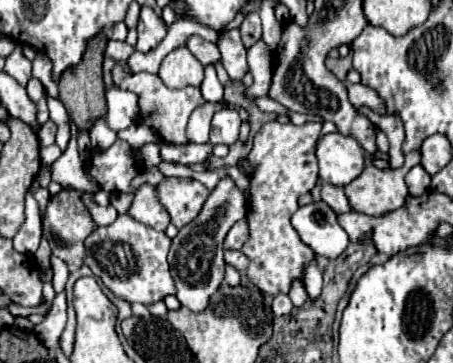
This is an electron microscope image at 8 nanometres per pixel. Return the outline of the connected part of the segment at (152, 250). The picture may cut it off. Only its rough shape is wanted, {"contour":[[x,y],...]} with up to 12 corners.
{"contour":[[118,215],[84,263],[128,303],[174,295],[170,239]]}

